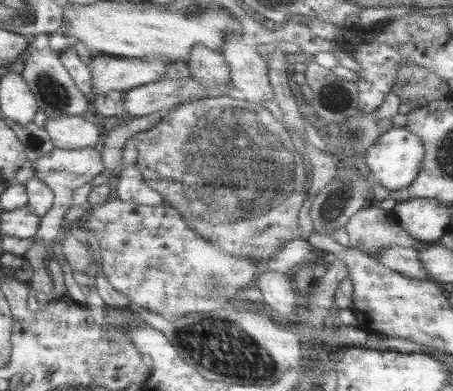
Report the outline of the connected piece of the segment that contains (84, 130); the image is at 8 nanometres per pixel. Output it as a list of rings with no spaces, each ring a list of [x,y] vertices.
[[[59,115],[44,125],[54,148],[64,150],[94,149],[101,139],[102,126],[82,116]]]

